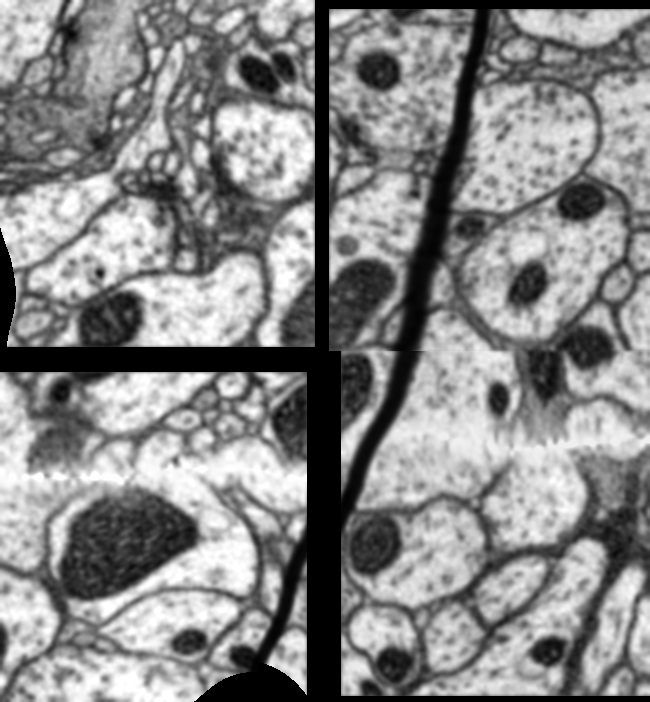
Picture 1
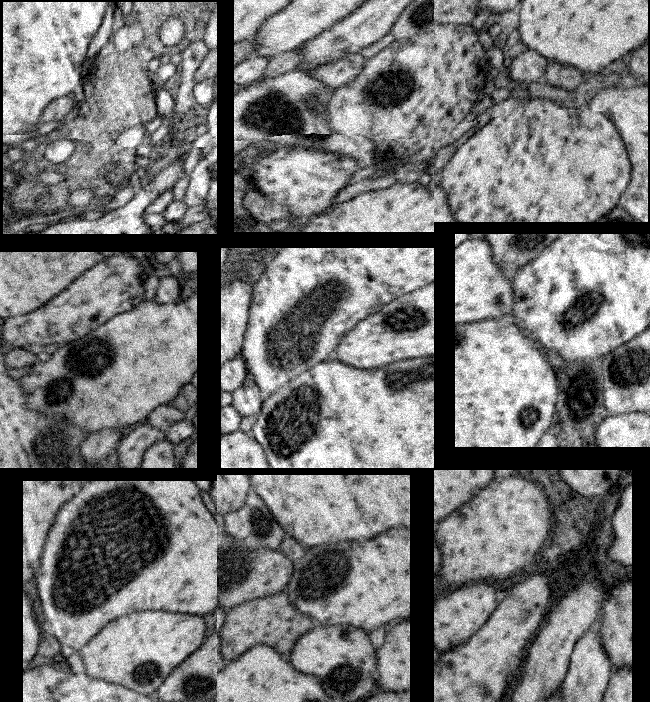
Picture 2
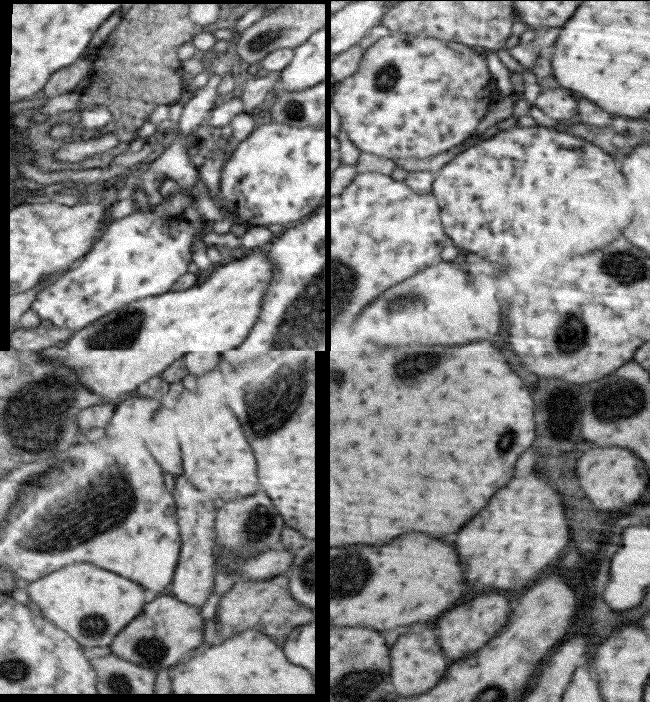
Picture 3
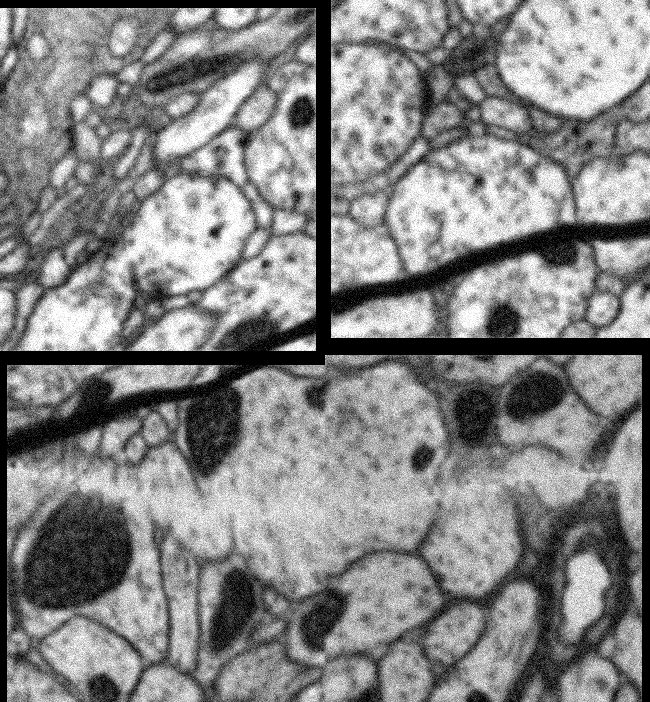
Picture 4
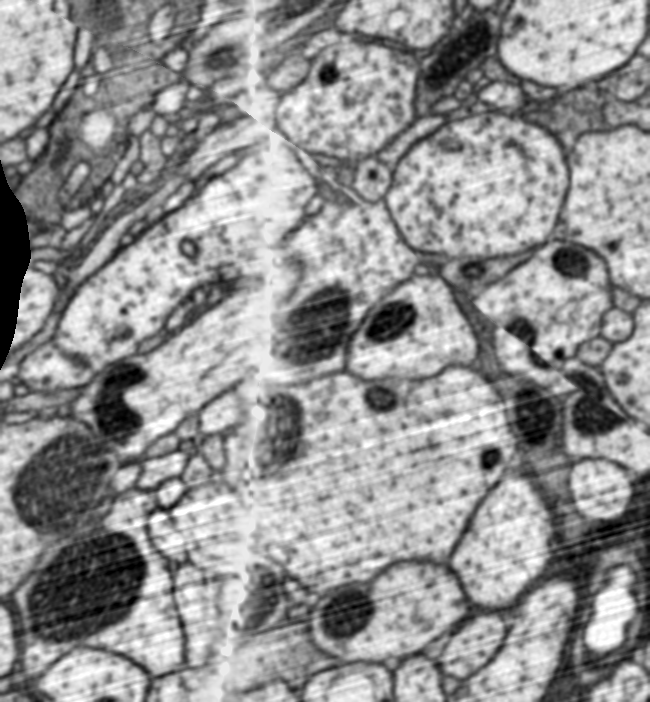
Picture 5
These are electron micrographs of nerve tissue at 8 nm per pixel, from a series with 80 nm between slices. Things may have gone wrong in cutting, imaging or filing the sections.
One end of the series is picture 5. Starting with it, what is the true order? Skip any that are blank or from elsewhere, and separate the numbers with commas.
5, 4, 3, 1, 2

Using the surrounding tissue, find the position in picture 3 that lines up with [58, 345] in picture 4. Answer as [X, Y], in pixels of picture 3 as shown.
[118, 270]

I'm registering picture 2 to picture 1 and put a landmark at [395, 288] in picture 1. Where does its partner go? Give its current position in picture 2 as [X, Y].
[359, 302]

